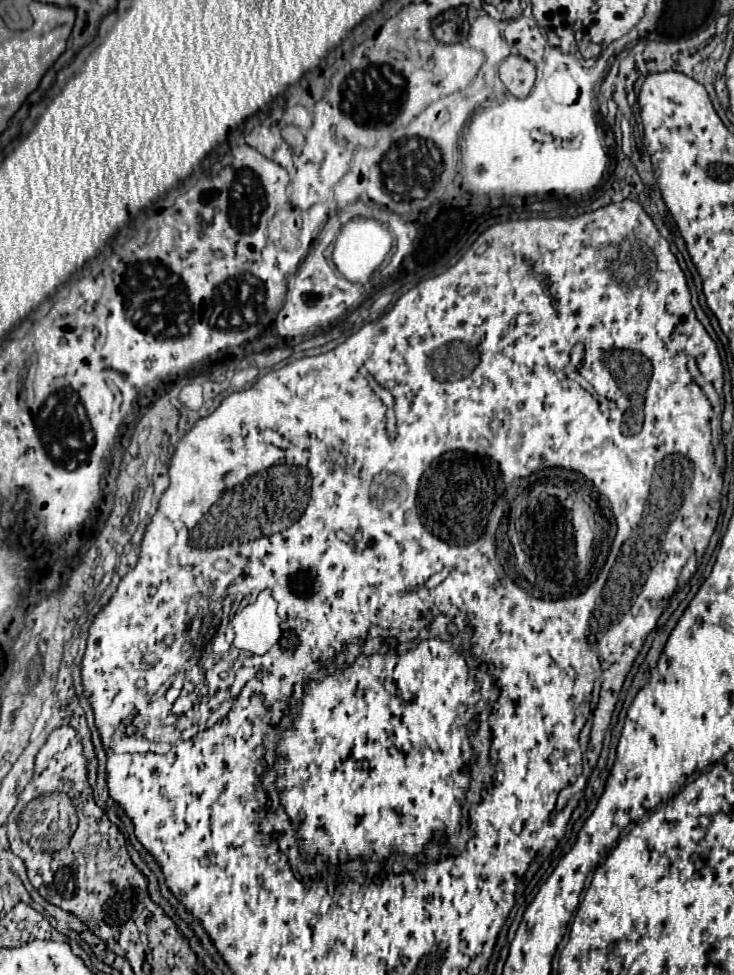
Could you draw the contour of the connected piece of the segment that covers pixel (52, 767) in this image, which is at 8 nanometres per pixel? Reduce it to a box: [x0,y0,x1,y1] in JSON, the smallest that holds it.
[23,725,147,957]

